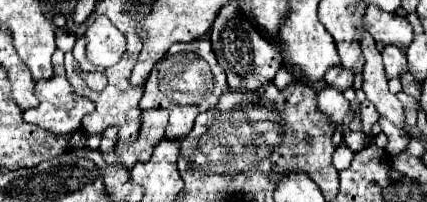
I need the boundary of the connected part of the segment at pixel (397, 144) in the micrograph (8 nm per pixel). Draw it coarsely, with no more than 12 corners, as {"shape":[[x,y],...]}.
{"shape":[[379,119],[389,139],[385,151],[389,155],[403,153],[409,137],[391,121]]}

